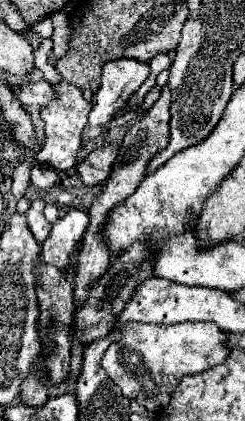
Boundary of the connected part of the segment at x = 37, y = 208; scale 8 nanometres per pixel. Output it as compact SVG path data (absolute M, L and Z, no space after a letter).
M33 200L33 202L31 202L31 208L29 208L27 214L25 214L25 216L27 216L29 230L33 232L33 236L35 236L35 240L37 240L39 244L43 244L45 238L49 236L49 232L51 232L51 224L45 220L43 208L45 208L45 202L43 202L43 200Z

